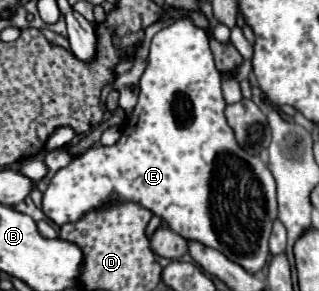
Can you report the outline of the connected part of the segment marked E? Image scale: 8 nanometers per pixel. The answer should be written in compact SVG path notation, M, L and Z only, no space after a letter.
M182 17L178 19L176 23L160 29L152 43L150 43L150 55L148 55L148 63L146 63L146 71L144 75L140 77L140 93L138 93L138 103L136 103L136 109L132 111L132 115L124 121L122 125L122 137L116 145L112 147L102 147L102 145L96 145L92 149L88 149L84 155L80 157L74 157L70 161L70 165L66 165L64 169L60 169L48 183L48 189L44 191L42 195L42 211L44 215L54 221L56 225L66 225L66 223L72 223L72 221L78 221L78 217L82 217L84 213L88 213L90 209L98 209L102 203L108 203L108 199L120 199L120 201L136 201L140 203L142 207L150 209L154 215L160 215L170 229L174 229L176 233L180 233L184 239L194 239L194 241L200 241L220 253L224 253L230 261L242 265L246 271L250 273L258 273L262 271L262 267L266 265L266 259L268 259L268 237L270 237L270 229L272 229L272 223L276 221L276 213L278 213L278 203L276 203L276 185L274 185L274 177L270 173L270 169L260 161L260 157L256 155L250 155L246 153L236 141L234 141L234 133L232 129L228 127L226 123L226 117L224 117L224 99L222 99L222 89L220 89L220 71L216 69L214 65L214 59L212 59L212 51L210 51L210 45L208 45L208 33L200 27L196 27L188 17Z

